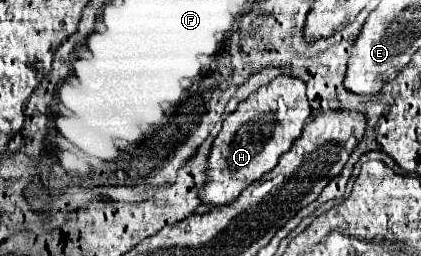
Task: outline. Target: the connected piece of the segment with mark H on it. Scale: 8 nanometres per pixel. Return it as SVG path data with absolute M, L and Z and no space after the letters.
M277 76L273 82L261 86L245 102L241 102L237 110L223 120L223 128L213 142L207 182L201 190L203 204L225 206L225 202L233 202L233 198L237 198L245 186L273 170L279 156L285 154L301 136L309 114L311 106L305 94L305 84L289 76Z

